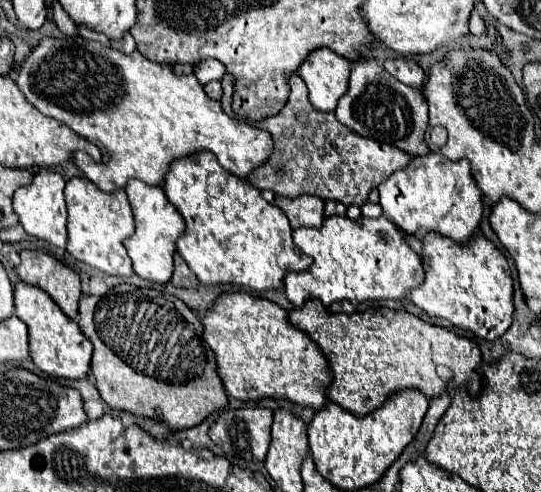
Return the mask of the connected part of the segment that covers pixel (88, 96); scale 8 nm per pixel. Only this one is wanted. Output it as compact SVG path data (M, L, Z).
M43 38L39 46L25 58L17 76L17 86L41 114L69 126L75 134L89 140L103 152L103 162L99 164L87 154L75 156L77 168L81 168L83 174L103 192L125 190L129 180L133 178L145 184L163 186L165 174L173 160L187 158L201 150L213 152L227 172L241 180L247 180L249 174L265 164L275 150L275 140L267 130L227 116L221 108L221 102L215 102L205 94L195 74L175 76L171 72L171 66L151 62L141 52L125 56L119 50L85 38Z

